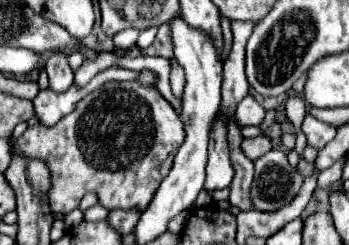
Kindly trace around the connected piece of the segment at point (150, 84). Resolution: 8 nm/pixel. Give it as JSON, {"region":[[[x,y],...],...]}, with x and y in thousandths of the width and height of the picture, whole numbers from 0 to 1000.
{"region":[[[398,286],[387,335],[410,343],[415,359],[444,359],[450,351],[450,302],[438,286]]]}

